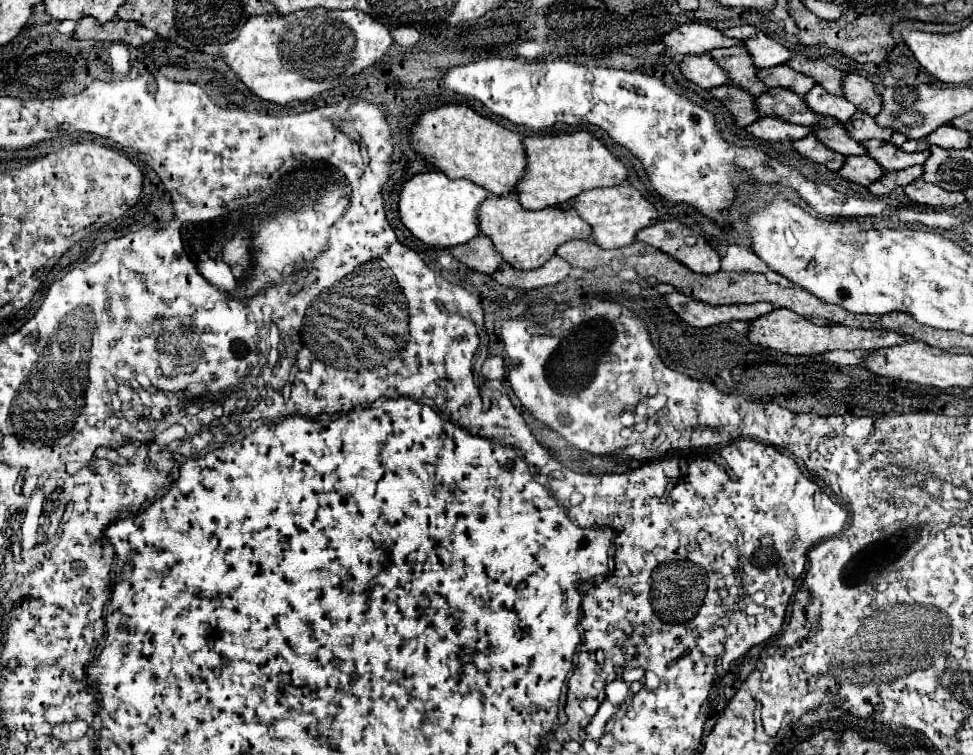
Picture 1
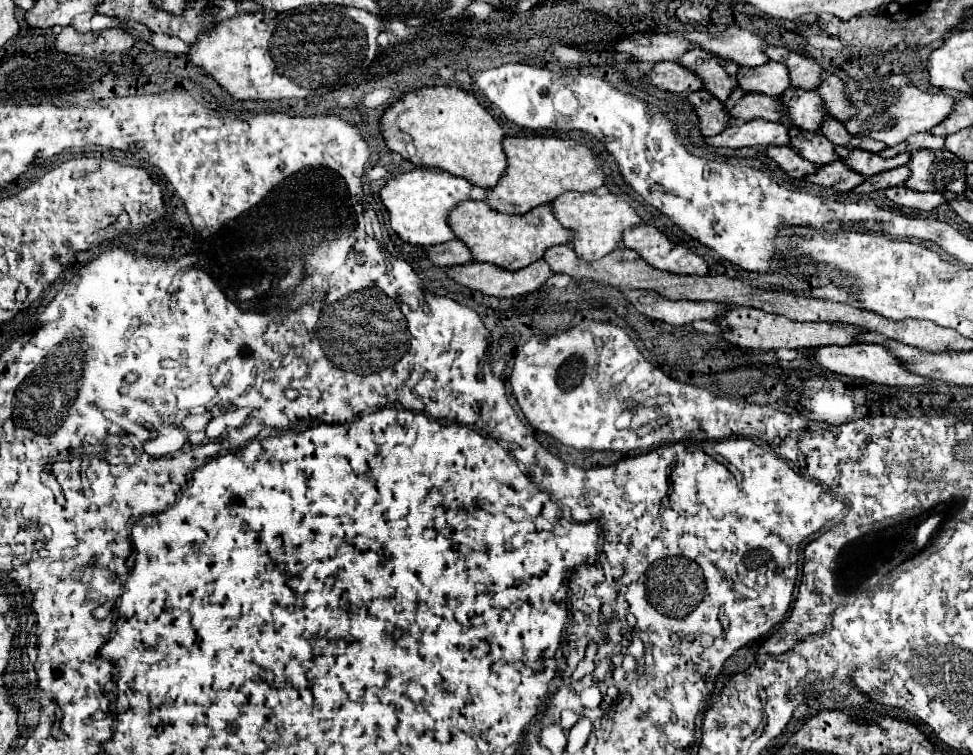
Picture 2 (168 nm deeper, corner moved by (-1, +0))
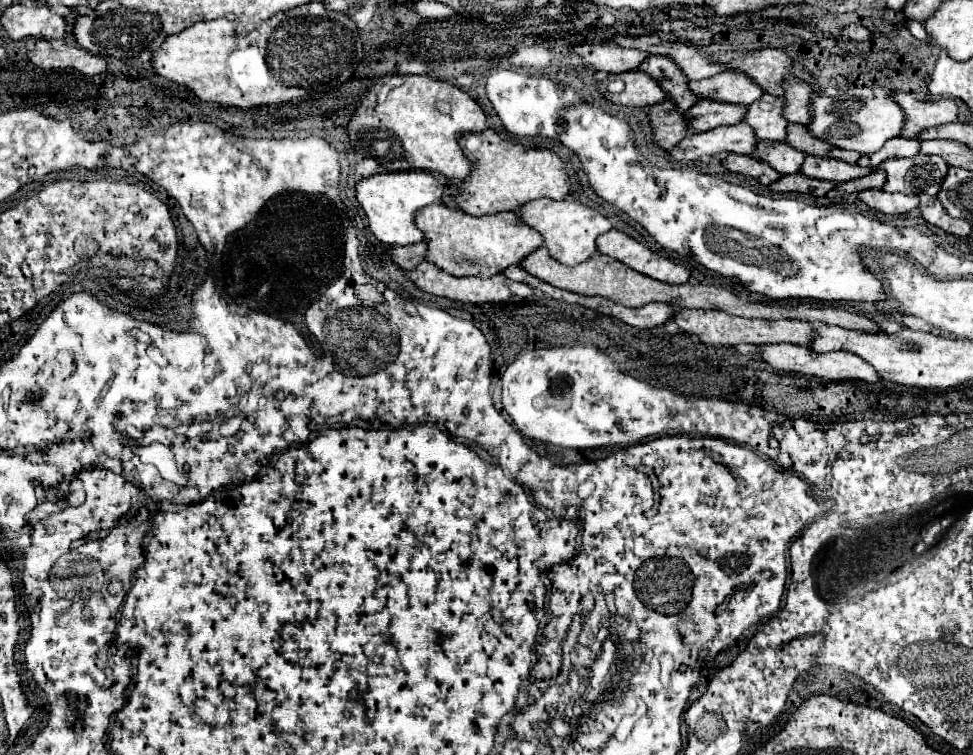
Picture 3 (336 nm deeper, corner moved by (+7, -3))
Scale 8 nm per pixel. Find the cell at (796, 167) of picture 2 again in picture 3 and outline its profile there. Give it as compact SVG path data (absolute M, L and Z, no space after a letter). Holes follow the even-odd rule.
M728 154L722 158L722 164L732 172L740 172L740 174L760 180L760 184L764 184L764 186L770 186L782 178L782 174L778 174L774 168L770 168L766 162L762 162L756 156Z

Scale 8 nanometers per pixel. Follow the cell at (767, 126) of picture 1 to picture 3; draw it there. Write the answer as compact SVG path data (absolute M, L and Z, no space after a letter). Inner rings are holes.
M740 122L738 126L722 126L708 132L694 132L688 134L670 154L676 160L688 162L698 160L702 156L714 156L722 152L738 152L738 154L756 154L756 132L746 122Z

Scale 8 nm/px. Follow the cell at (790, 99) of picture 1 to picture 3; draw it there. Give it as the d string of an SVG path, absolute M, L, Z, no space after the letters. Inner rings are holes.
M704 98L704 100L698 100L698 106L692 106L686 112L686 118L690 118L690 124L696 132L706 132L718 126L740 124L746 118L746 106Z

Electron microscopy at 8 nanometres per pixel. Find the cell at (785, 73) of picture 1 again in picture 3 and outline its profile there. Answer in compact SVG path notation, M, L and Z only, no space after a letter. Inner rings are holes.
M726 70L712 78L690 82L690 90L700 98L744 106L750 106L764 94L764 90L750 76L736 70Z

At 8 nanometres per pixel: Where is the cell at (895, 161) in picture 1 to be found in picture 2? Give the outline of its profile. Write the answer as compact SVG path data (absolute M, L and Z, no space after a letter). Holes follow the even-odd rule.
M836 147L836 151L838 151L840 161L844 161L852 171L856 171L864 177L870 177L870 175L876 175L876 173L906 165L910 161L910 153L900 153L892 159L884 159L878 153L868 153L868 151L862 151L862 149L842 151L842 147Z

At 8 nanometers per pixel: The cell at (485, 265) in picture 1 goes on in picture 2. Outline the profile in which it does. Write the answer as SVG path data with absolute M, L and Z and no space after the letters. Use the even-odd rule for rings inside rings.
M452 239L450 243L440 243L440 245L426 247L424 253L438 267L450 267L450 265L460 265L460 263L464 265L464 263L472 261L472 253L458 239Z

